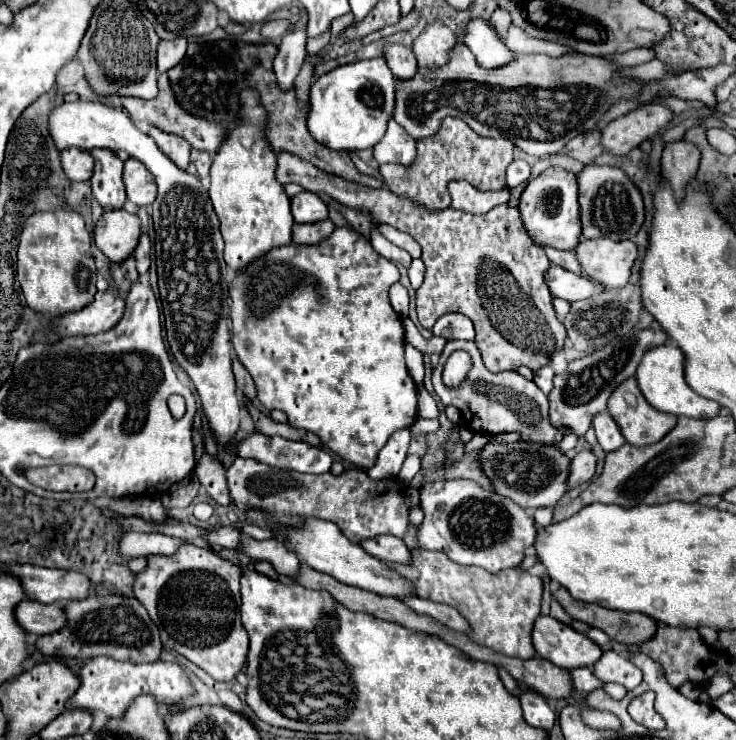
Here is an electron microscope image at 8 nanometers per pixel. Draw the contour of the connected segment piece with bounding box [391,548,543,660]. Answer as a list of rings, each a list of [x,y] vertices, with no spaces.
[[[413,550],[413,562],[409,566],[391,564],[401,576],[409,578],[415,584],[417,596],[433,602],[449,604],[461,612],[471,624],[471,632],[467,634],[473,642],[493,648],[505,656],[515,656],[529,660],[535,656],[535,648],[531,644],[531,628],[535,618],[539,616],[543,582],[537,576],[531,576],[525,570],[509,568],[497,574],[491,574],[483,568],[461,566],[447,558],[443,552],[429,550]]]

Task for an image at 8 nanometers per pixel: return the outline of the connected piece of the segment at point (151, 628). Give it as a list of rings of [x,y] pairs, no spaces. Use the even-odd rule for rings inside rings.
[[[119,594],[105,596],[87,596],[85,600],[71,600],[65,606],[67,628],[49,636],[37,638],[37,648],[47,656],[59,658],[95,658],[95,656],[111,656],[115,660],[129,662],[155,662],[161,654],[159,630],[149,618],[147,610],[135,600]]]

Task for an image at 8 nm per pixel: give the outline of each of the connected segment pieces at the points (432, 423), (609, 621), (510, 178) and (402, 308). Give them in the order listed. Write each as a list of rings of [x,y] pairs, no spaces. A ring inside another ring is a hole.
[[[418,418],[411,426],[412,434],[430,434],[435,433],[439,428],[439,422],[437,419],[423,419]]]
[[[559,588],[555,592],[555,598],[573,620],[581,620],[593,628],[603,630],[611,640],[643,644],[657,632],[657,622],[653,618],[647,618],[645,614],[605,610],[597,604],[577,602],[565,588]]]
[[[513,160],[507,168],[507,188],[515,188],[531,176],[531,166],[525,160]]]
[[[399,282],[393,284],[389,288],[389,300],[393,304],[393,310],[399,314],[399,316],[407,316],[409,312],[409,296],[407,296],[407,288],[403,288]]]

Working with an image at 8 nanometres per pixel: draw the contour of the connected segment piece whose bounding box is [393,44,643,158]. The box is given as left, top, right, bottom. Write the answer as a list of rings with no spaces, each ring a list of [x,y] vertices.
[[[455,44],[455,48],[449,52],[449,62],[445,66],[437,66],[437,70],[431,70],[429,74],[417,72],[411,80],[397,82],[397,108],[395,108],[395,120],[399,126],[407,130],[409,136],[415,140],[433,136],[443,118],[455,116],[467,122],[477,134],[489,136],[489,138],[509,138],[515,146],[519,146],[523,152],[543,158],[557,154],[569,138],[575,138],[577,134],[585,134],[585,130],[591,130],[595,122],[621,98],[631,98],[639,88],[643,88],[643,82],[629,82],[623,86],[613,86],[611,76],[617,70],[617,66],[609,64],[605,58],[587,56],[587,54],[569,54],[563,58],[549,58],[545,54],[519,54],[511,64],[497,68],[497,70],[483,70],[477,66],[473,54],[465,50],[465,44]]]

